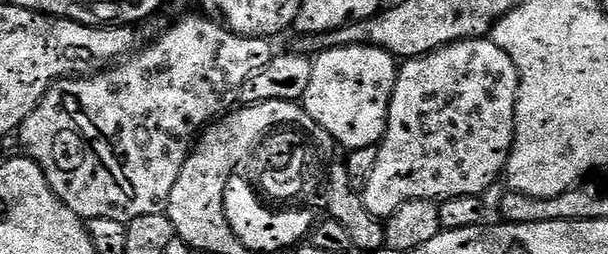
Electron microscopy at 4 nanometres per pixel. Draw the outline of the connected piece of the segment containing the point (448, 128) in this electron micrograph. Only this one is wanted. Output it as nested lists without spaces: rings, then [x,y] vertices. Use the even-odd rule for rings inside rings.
[[[476,37],[470,41],[456,41],[442,49],[436,49],[434,53],[428,53],[422,57],[408,58],[397,70],[397,82],[395,91],[391,95],[389,104],[389,126],[385,129],[385,135],[379,142],[375,171],[363,182],[363,196],[367,211],[371,215],[382,219],[388,219],[403,203],[411,199],[423,199],[424,201],[436,201],[438,203],[458,197],[459,195],[475,195],[481,197],[484,189],[489,189],[504,174],[505,165],[509,162],[509,156],[513,150],[513,136],[515,135],[515,103],[519,95],[519,75],[515,63],[511,63],[511,55],[503,51],[489,37]]]

